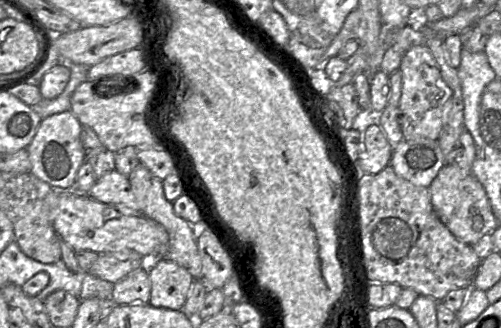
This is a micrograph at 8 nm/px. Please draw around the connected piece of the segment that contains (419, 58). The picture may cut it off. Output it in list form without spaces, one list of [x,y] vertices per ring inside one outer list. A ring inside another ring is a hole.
[[[419,45],[407,50],[402,57],[399,71],[402,76],[402,89],[398,107],[403,140],[437,141],[443,126],[445,106],[451,98],[451,90],[443,80],[428,47]]]

